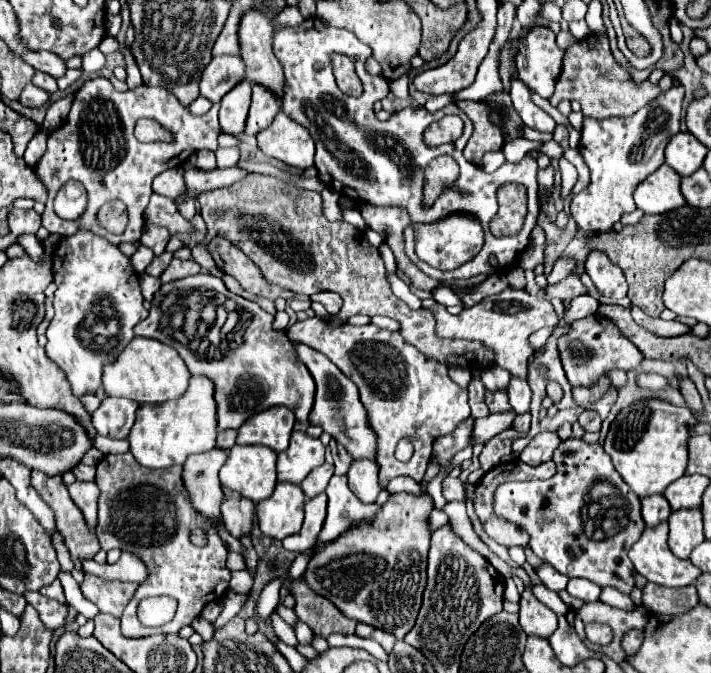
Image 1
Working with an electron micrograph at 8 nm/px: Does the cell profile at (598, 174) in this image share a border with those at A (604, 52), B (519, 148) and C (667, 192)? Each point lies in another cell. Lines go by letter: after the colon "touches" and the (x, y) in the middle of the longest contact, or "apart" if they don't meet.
A: touches (622, 116)
B: apart
C: touches (641, 182)

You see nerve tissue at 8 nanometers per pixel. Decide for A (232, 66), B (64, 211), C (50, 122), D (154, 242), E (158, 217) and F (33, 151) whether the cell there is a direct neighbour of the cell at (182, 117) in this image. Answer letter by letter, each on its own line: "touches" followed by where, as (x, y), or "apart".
A: touches (228, 91)
B: touches (59, 190)
C: touches (67, 115)
D: touches (142, 231)
E: touches (146, 207)
F: touches (45, 151)

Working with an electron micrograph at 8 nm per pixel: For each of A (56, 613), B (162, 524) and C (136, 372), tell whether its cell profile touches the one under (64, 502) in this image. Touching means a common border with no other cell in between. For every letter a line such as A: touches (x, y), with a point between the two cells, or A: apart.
A: apart
B: touches (97, 538)
C: apart

